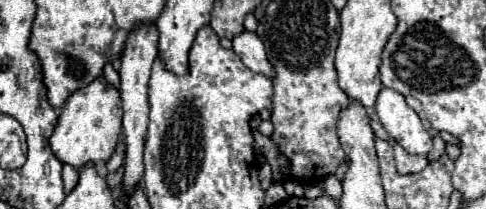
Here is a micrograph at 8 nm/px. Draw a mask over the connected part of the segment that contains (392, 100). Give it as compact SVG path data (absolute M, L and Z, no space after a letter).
M381 88L375 114L389 136L401 144L409 154L427 154L431 150L431 136L423 128L417 112L407 104L405 96L391 88Z

